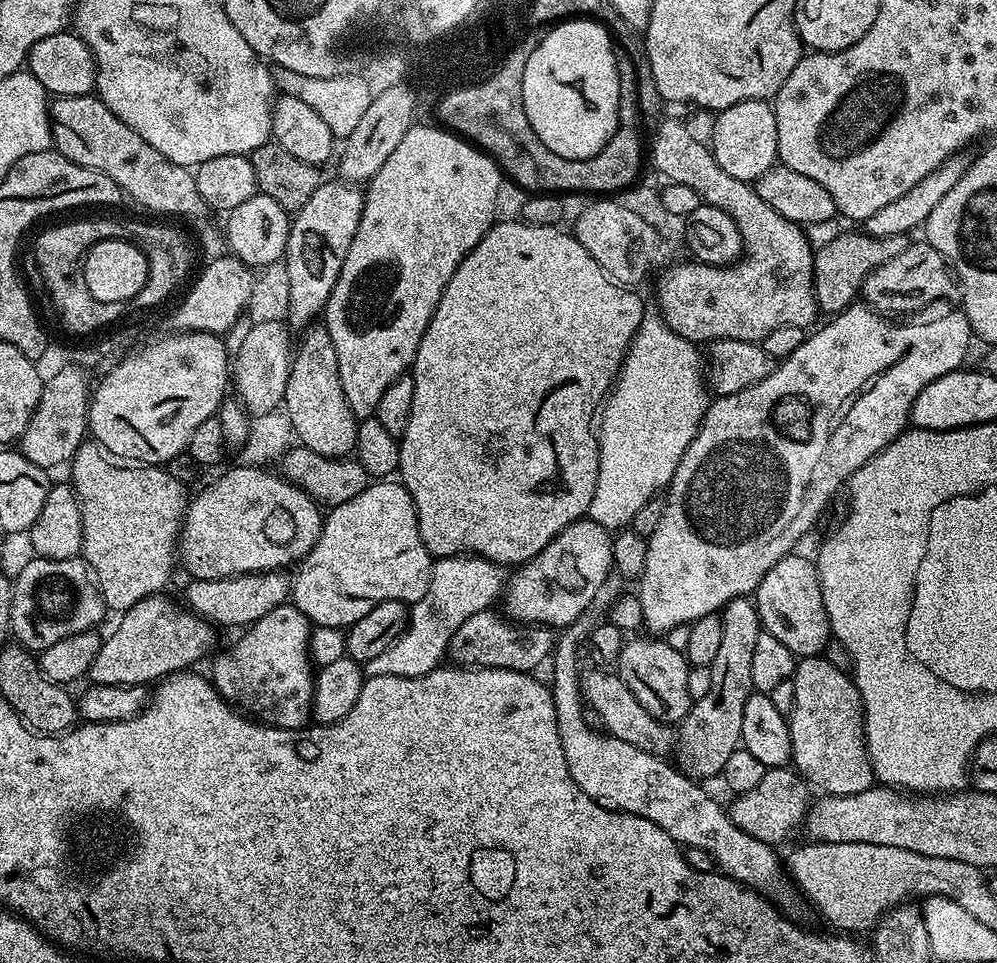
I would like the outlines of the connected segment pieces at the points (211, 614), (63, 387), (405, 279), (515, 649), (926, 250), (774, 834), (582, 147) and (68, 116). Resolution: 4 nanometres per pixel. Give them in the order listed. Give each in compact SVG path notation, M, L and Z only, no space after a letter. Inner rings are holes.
M283 571L251 572L221 580L192 580L188 588L187 607L213 626L236 628L258 622L262 614L270 614L278 606L289 603L290 580Z
M71 366L50 381L44 382L44 389L38 398L38 406L18 441L18 450L34 466L55 470L59 464L67 465L80 445L85 443L88 432L88 405L90 384L88 376L79 366Z
M417 123L405 134L402 142L398 142L394 154L390 154L390 158L382 162L382 170L378 170L378 174L374 174L371 180L367 181L362 218L358 222L358 234L354 234L354 242L350 242L346 262L342 262L338 282L322 313L322 323L327 328L330 338L334 338L334 350L338 350L338 378L342 378L342 391L346 394L346 402L350 402L350 410L356 416L357 421L375 417L378 401L385 393L386 386L390 386L390 382L394 382L411 369L414 358L418 354L418 346L422 342L422 334L426 334L426 326L430 326L430 318L446 290L446 282L450 282L462 258L466 258L466 254L474 250L474 246L478 246L478 242L491 230L497 219L496 203L500 200L501 167L476 144L461 138L454 131L445 130L440 126L435 127L427 128L426 125Z
M489 610L466 618L466 622L454 630L446 656L453 665L461 668L497 668L532 674L543 660L545 663L552 656L553 647L554 632L551 627L517 623L500 612L496 613L496 610Z
M927 242L909 243L902 254L894 254L890 262L882 262L864 280L863 303L881 313L916 312L935 300L952 300L958 296L958 281L944 255Z
M791 767L767 769L754 790L746 790L735 797L736 800L727 809L727 814L738 826L738 830L746 830L754 838L762 842L779 846L783 840L788 840L796 831L801 831L810 807L810 785L801 778Z
M569 18L549 27L527 59L522 102L534 134L554 154L571 160L598 154L622 124L616 48L609 29L592 18Z
M99 95L62 96L50 104L52 143L70 162L106 174L136 204L161 212L164 216L203 217L206 205L198 192L196 177L181 164L170 162L142 134L134 134L122 118L118 118L100 101Z

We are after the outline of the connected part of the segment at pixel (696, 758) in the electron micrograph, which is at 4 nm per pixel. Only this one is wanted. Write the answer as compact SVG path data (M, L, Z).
M739 596L724 605L719 617L722 622L722 643L711 667L710 691L693 703L688 715L680 721L674 740L676 767L697 782L708 782L704 780L711 776L719 777L730 754L741 747L742 710L746 706L746 698L750 698L754 691L750 661L758 634L762 631L756 605L749 597Z

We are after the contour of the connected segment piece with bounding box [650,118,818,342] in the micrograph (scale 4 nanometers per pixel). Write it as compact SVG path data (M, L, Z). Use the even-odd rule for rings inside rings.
M666 119L656 124L652 148L650 144L650 164L652 160L665 181L690 186L703 203L730 214L744 243L742 258L731 266L719 268L691 262L665 267L659 273L656 300L660 303L659 315L668 329L693 342L763 342L766 334L778 330L778 326L811 329L817 323L818 309L812 285L814 250L808 244L805 229L766 206L749 181L730 178L712 158L711 147L698 140L682 121Z

